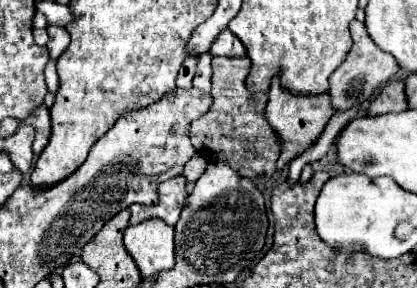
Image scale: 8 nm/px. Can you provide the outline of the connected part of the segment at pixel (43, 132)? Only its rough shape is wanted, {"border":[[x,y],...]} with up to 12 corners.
{"border":[[40,107],[28,123],[36,129],[32,149],[36,155],[48,145],[52,133],[50,111]]}

